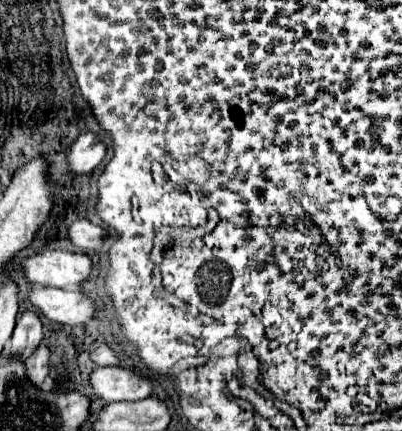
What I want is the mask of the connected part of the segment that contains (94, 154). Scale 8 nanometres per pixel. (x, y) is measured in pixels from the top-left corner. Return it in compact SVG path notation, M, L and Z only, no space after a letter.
M85 131L67 151L73 173L91 173L107 155L107 143L93 131Z

